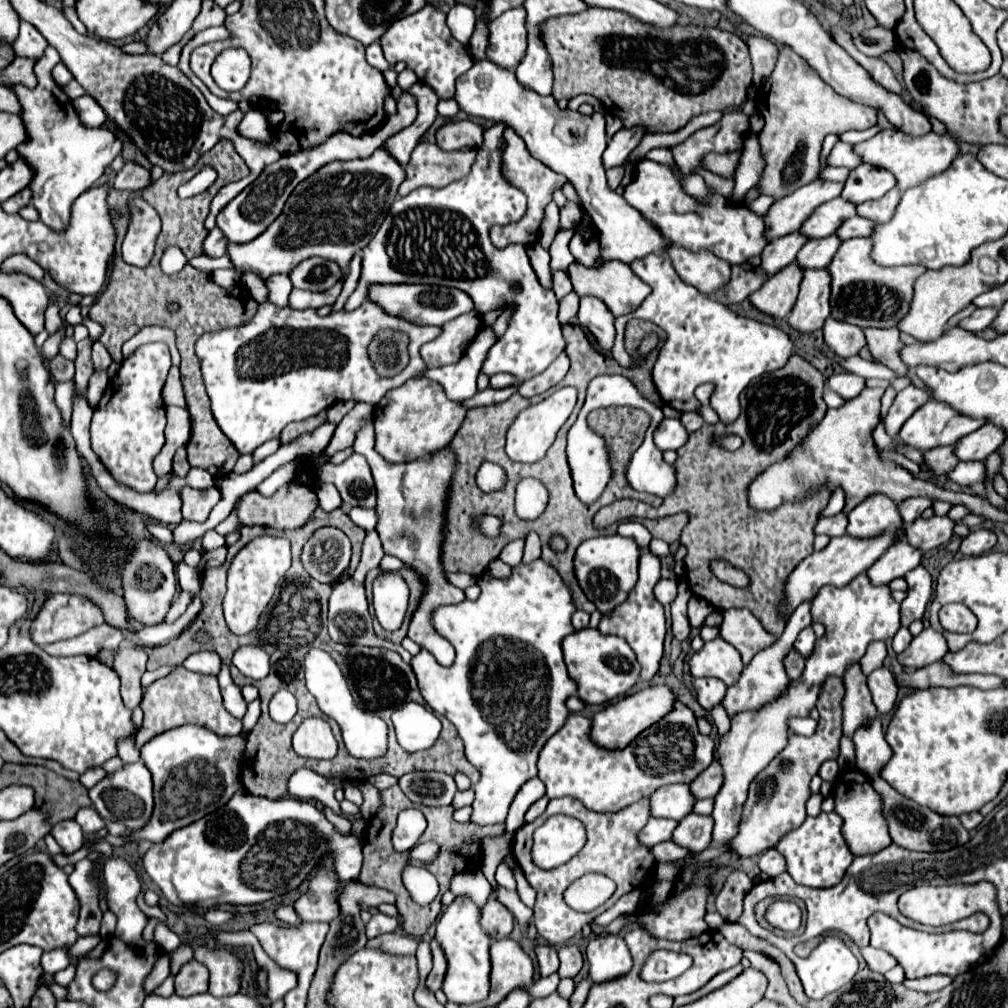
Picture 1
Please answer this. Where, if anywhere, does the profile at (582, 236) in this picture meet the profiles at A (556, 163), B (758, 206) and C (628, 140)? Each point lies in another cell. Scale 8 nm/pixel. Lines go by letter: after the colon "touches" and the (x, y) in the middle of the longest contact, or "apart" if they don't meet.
A: touches (598, 240)
B: apart
C: apart

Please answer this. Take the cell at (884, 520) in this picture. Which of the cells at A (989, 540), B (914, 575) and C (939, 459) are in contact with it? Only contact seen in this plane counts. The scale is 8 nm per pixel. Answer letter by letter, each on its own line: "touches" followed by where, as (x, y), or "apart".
A: apart
B: apart
C: apart

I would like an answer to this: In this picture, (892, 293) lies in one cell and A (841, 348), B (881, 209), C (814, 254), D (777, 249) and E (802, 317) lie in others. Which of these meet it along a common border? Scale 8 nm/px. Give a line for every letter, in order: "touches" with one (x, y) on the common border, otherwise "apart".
A: touches (846, 322)
B: touches (867, 218)
C: touches (836, 250)
D: apart
E: touches (829, 289)

